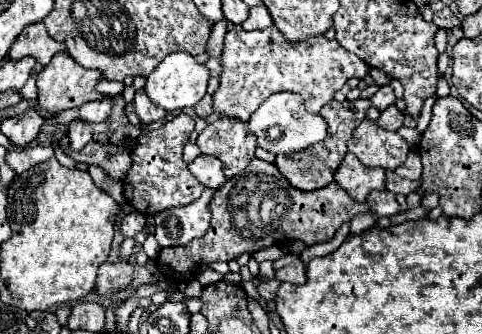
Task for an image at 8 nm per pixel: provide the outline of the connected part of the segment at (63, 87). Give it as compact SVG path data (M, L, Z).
M61 51L57 53L49 65L45 65L45 69L37 75L37 89L39 89L39 105L47 111L47 113L61 113L65 109L75 109L81 107L87 101L95 101L101 99L101 93L97 93L97 83L101 81L101 71L99 69L85 69L81 67L77 61L73 61L69 57L69 53Z

